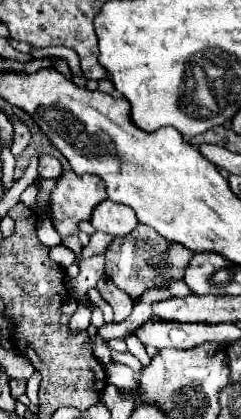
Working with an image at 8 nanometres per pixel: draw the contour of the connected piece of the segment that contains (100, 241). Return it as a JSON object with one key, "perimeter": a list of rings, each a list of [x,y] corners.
{"perimeter":[[[96,231],[90,236],[89,243],[82,250],[82,259],[89,258],[95,254],[104,253],[107,246],[113,241],[114,237],[104,232]]]}

